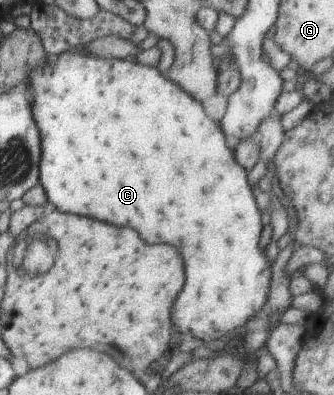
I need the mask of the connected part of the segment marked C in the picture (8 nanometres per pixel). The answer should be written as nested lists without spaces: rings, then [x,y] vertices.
[[[76,46],[60,55],[52,56],[47,63],[33,69],[28,76],[26,93],[41,137],[39,183],[43,186],[48,200],[58,211],[99,218],[99,220],[115,224],[115,226],[129,226],[129,228],[135,228],[141,234],[141,238],[145,238],[145,242],[173,244],[175,248],[179,248],[179,252],[183,254],[183,260],[185,260],[187,278],[185,278],[185,286],[173,306],[171,318],[183,334],[192,334],[195,338],[209,342],[221,338],[232,330],[243,330],[243,325],[251,318],[255,318],[267,300],[272,265],[265,258],[265,252],[259,248],[259,238],[261,238],[263,229],[261,213],[255,204],[255,196],[251,191],[252,186],[247,181],[248,172],[239,164],[239,159],[235,158],[233,144],[224,135],[220,124],[205,113],[202,102],[187,94],[166,74],[160,74],[157,67],[143,65],[133,59],[96,57],[86,53],[82,48]]]

